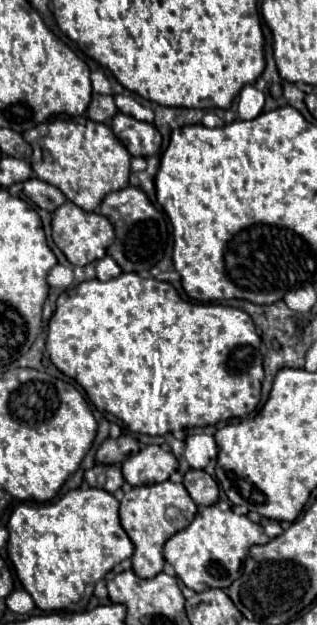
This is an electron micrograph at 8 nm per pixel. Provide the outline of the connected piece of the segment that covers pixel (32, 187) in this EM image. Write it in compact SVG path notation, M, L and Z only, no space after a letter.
M29 178L25 182L25 188L23 188L25 196L35 202L39 208L43 210L49 210L49 212L55 212L57 206L65 204L65 194L61 194L61 190L57 190L55 186L39 180L39 178Z

